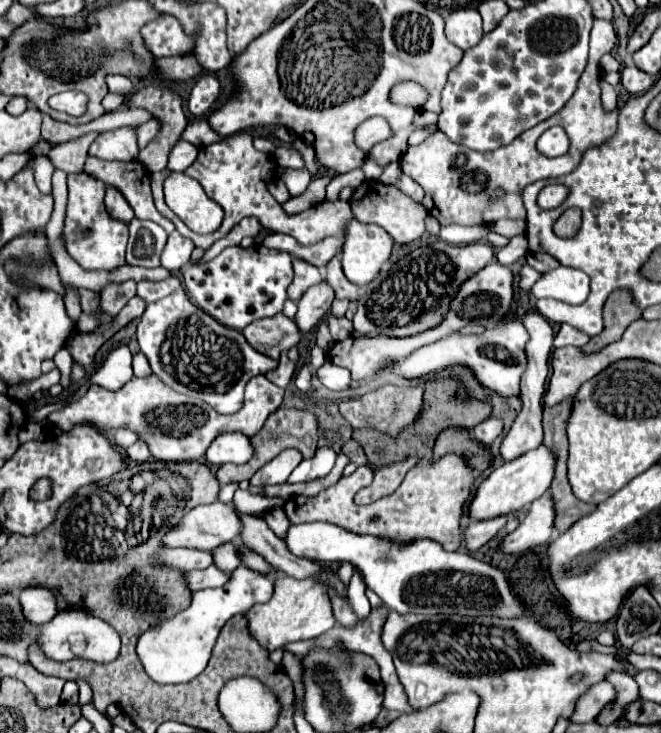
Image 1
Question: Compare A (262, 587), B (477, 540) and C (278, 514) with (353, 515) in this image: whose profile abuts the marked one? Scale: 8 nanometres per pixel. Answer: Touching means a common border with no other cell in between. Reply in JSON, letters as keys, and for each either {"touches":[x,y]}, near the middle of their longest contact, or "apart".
{"A":"apart","B":{"touches":[462,540]},"C":{"touches":[286,515]}}

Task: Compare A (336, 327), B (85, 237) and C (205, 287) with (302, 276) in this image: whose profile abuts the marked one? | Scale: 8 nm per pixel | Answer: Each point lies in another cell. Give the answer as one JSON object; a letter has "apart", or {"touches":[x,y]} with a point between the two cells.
{"A":"apart","B":"apart","C":{"touches":[291,280]}}

